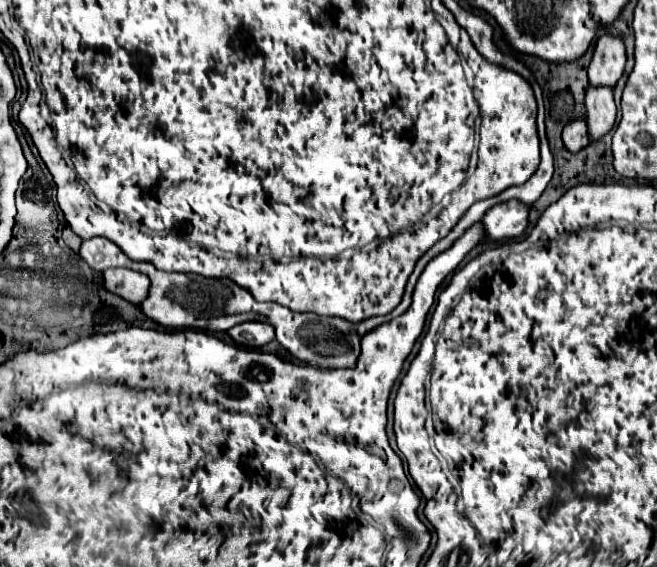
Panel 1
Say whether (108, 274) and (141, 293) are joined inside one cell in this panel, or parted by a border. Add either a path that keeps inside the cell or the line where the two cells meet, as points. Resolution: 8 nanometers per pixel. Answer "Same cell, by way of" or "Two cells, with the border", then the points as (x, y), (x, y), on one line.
Same cell, by way of (128, 274)

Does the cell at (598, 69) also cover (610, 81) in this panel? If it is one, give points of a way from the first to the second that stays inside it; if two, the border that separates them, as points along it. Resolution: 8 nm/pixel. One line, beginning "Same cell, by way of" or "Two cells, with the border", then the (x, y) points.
Same cell, by way of (603, 74)

